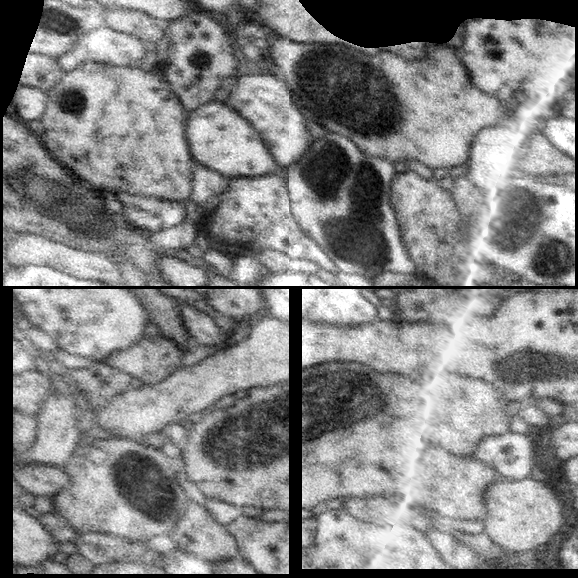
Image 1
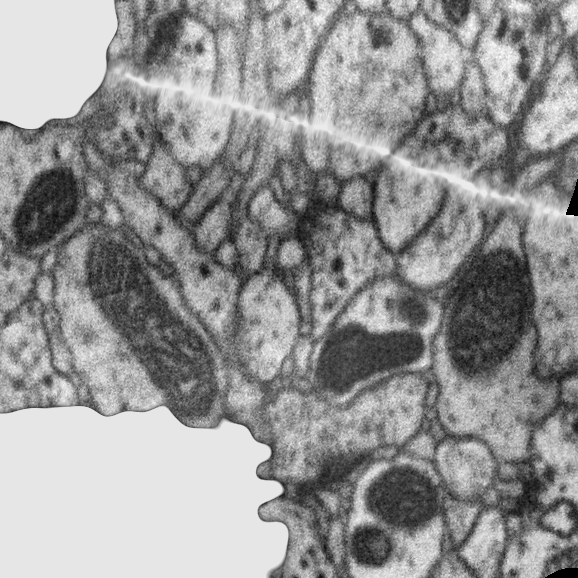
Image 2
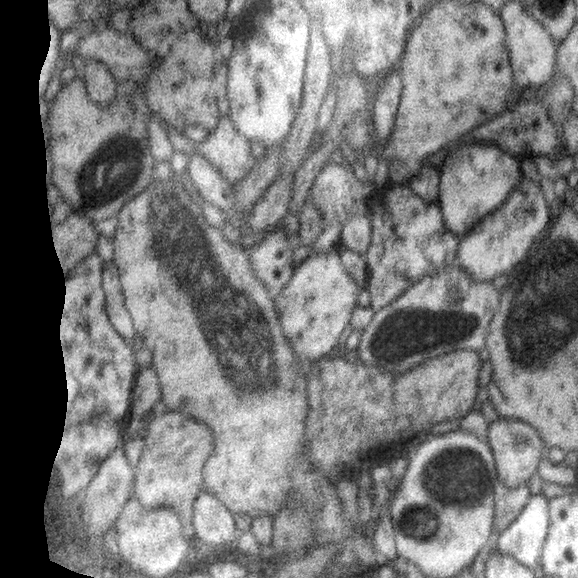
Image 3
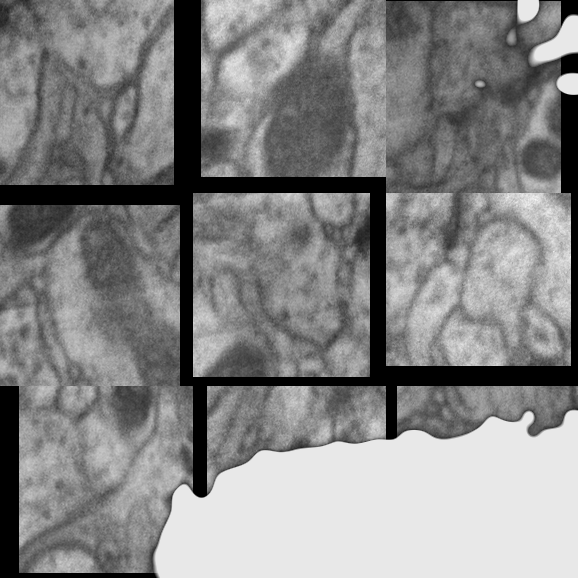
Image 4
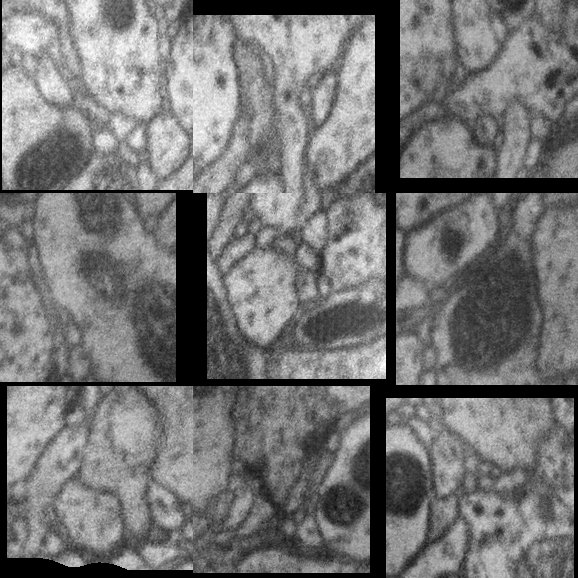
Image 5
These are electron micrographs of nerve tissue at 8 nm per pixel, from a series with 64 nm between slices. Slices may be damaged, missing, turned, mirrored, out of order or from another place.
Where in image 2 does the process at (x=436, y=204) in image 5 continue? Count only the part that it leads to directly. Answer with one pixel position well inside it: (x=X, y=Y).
(x=410, y=193)

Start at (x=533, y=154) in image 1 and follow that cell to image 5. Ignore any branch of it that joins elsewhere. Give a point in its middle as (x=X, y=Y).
(x=446, y=512)

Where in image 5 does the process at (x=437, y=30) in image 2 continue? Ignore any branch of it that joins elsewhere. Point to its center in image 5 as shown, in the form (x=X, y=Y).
(x=482, y=33)

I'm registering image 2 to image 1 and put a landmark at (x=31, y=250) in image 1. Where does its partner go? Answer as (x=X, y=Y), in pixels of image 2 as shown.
(x=229, y=33)

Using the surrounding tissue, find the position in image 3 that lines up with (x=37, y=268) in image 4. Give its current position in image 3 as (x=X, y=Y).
(x=102, y=236)

